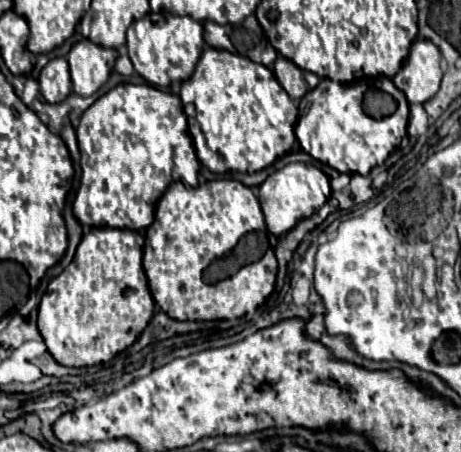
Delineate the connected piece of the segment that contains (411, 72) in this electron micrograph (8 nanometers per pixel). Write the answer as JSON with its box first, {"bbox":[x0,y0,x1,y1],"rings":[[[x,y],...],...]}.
{"bbox":[392,40,440,104],"rings":[[[414,40],[408,60],[392,78],[396,88],[406,94],[410,104],[428,102],[438,92],[440,80],[440,50],[428,40]]]}

